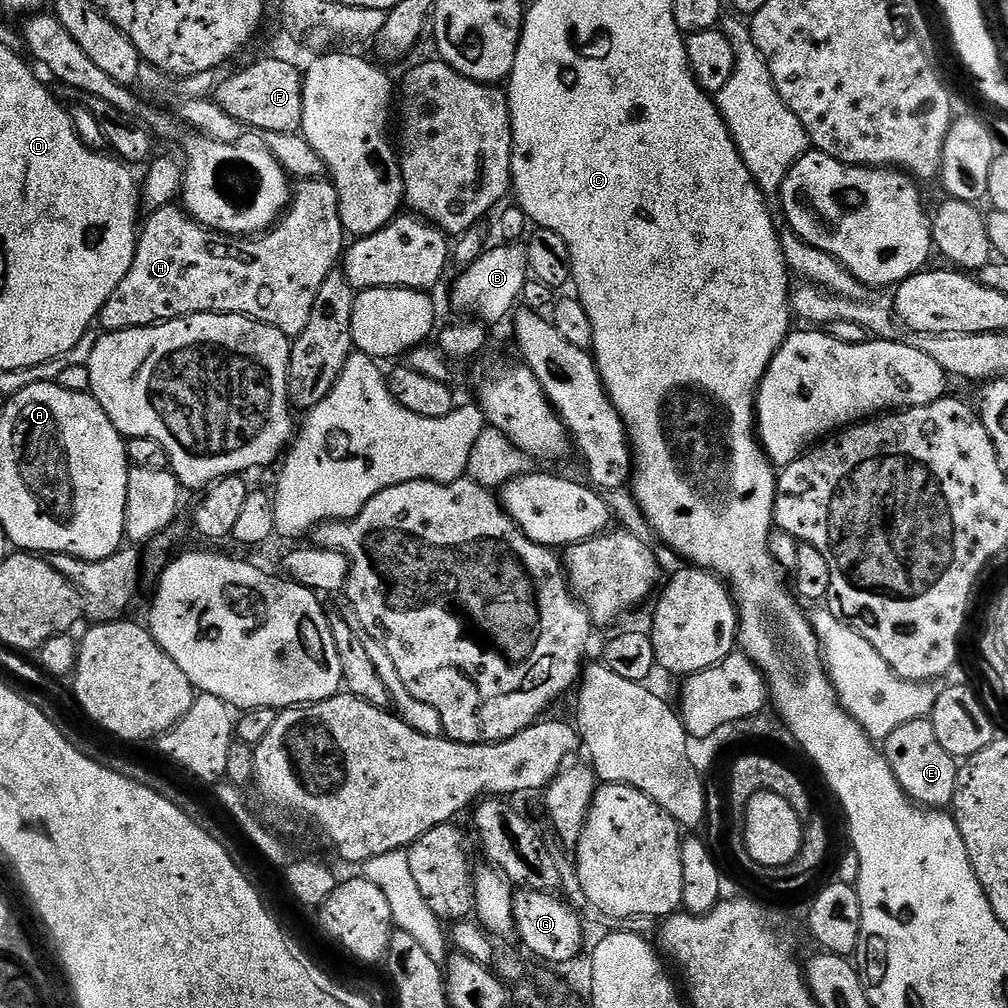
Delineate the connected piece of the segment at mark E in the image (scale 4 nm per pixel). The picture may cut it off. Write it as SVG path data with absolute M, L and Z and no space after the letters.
M925 718L906 722L894 730L882 742L882 755L888 761L898 786L902 786L905 796L925 808L944 810L951 805L956 789L956 769L958 761L938 742L931 719Z

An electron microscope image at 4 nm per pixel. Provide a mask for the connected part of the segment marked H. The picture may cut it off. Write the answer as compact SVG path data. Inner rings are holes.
M328 178L296 180L284 215L255 238L214 232L203 224L197 224L186 215L183 207L175 203L147 213L146 219L148 221L145 224L143 221L139 229L134 262L126 278L118 282L118 290L110 294L106 306L102 306L100 311L98 324L104 332L149 328L152 324L163 324L165 320L190 314L225 312L231 316L248 316L282 330L286 337L294 338L306 330L310 310L314 310L314 298L318 298L318 290L322 282L326 282L326 274L341 263L346 251L346 233L338 214L338 194Z

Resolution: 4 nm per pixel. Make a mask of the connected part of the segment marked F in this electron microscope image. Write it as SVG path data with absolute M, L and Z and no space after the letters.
M282 58L276 60L260 60L233 76L222 79L215 85L214 99L230 118L234 118L237 124L245 129L256 128L257 133L262 132L300 132L302 129L302 90L304 89L304 77L301 69L290 66Z

